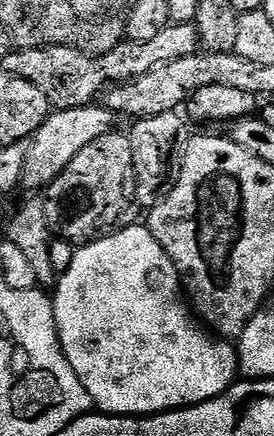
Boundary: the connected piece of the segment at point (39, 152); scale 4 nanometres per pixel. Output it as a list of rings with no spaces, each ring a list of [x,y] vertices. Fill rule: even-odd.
[[[91,105],[63,111],[51,110],[29,140],[24,157],[21,186],[27,187],[30,193],[38,193],[49,187],[50,183],[56,181],[56,177],[60,177],[62,170],[70,164],[72,157],[76,157],[76,153],[84,149],[84,145],[92,145],[92,141],[115,130],[114,120],[116,120],[115,113],[108,110],[105,105]]]

